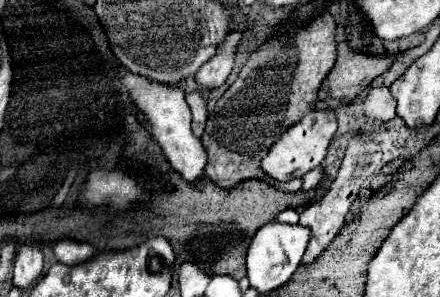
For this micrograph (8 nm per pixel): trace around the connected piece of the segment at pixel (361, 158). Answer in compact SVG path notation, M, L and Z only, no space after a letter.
M352 139L348 143L346 155L342 159L342 165L340 165L338 175L332 181L330 189L326 191L326 195L320 201L316 201L310 207L306 207L302 211L302 215L300 215L300 225L306 225L306 227L312 229L312 239L308 243L308 249L304 253L304 261L302 263L312 263L332 243L332 239L338 235L338 231L344 225L344 219L346 219L346 213L348 213L350 205L358 197L358 191L362 187L362 181L366 177L378 173L380 161L382 161L382 151L380 151L380 147L376 143L372 143L372 141L358 141L358 139Z

